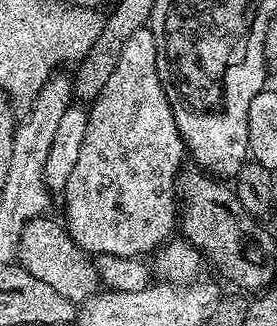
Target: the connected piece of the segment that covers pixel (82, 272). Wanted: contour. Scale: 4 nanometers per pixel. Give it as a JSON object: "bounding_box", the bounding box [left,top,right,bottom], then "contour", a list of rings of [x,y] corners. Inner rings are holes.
{"bounding_box":[17,216,103,304],"contour":[[[53,216],[30,220],[21,233],[17,258],[20,266],[31,272],[31,276],[36,276],[38,280],[43,280],[43,284],[55,288],[59,296],[67,296],[67,300],[80,304],[97,294],[103,283],[97,274],[96,261],[83,248],[79,248],[79,244],[75,244],[68,229],[58,219],[57,222]]]}

